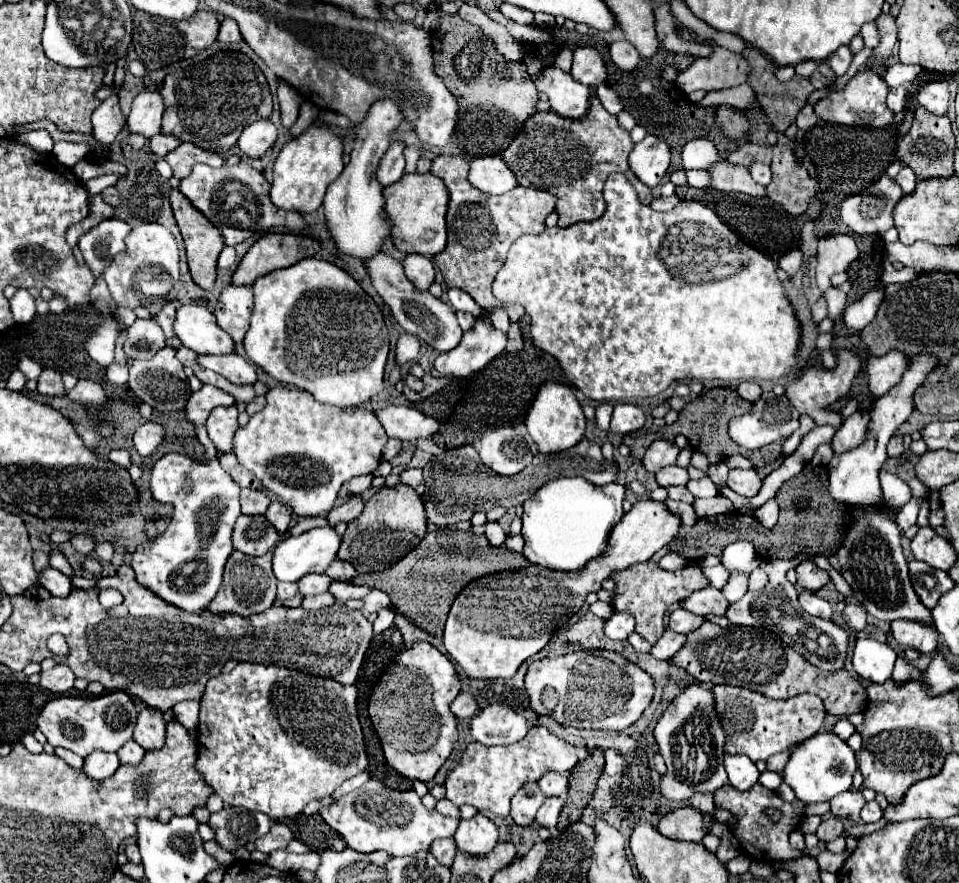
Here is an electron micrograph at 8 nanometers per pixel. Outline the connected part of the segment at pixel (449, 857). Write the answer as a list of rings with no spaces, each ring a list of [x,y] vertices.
[[[439,838],[431,844],[429,852],[445,866],[451,866],[453,858],[455,858],[455,852],[457,852],[457,846],[455,846],[455,840],[453,838]]]

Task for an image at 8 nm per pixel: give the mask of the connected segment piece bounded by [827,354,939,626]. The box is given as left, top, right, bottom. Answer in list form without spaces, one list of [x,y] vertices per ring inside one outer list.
[[[917,354],[909,358],[909,364],[899,380],[889,392],[878,398],[870,409],[871,432],[867,442],[855,450],[834,455],[827,468],[829,470],[829,494],[833,500],[841,502],[851,516],[849,526],[845,526],[845,538],[837,550],[837,562],[841,566],[841,576],[853,590],[853,598],[865,606],[865,610],[885,622],[893,620],[913,620],[931,626],[931,610],[923,606],[913,590],[909,568],[901,550],[901,530],[897,528],[893,516],[889,514],[883,490],[879,484],[879,470],[887,460],[885,448],[893,432],[913,414],[913,394],[925,382],[925,378],[937,368],[939,358],[933,354]]]

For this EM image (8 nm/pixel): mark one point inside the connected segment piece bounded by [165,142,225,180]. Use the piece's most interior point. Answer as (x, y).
(186, 156)

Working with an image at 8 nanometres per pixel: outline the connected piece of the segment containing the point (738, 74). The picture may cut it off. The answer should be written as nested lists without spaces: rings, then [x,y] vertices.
[[[715,48],[711,56],[697,58],[685,72],[681,72],[675,86],[683,94],[691,94],[693,90],[731,88],[747,82],[747,72],[749,64],[741,58],[741,54]]]

